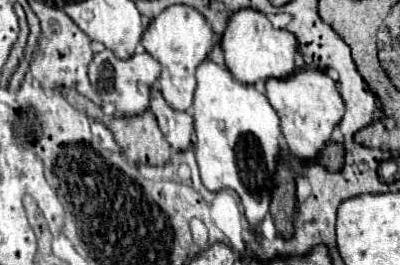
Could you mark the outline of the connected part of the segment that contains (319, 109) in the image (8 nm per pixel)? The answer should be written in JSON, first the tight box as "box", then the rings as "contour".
{"box":[265,64,345,160],"contour":[[[305,64],[287,78],[269,78],[265,86],[269,104],[279,114],[281,130],[289,150],[301,160],[313,160],[331,138],[331,130],[339,124],[345,112],[335,80],[331,80],[325,72]]]}

